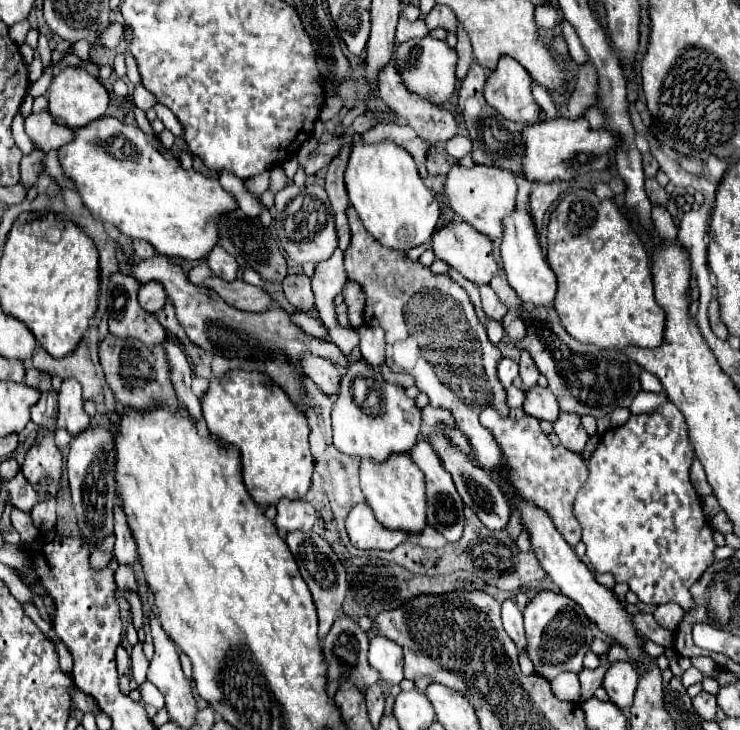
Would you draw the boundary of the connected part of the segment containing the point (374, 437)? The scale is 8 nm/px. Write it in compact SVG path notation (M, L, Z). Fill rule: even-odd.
M354 364L354 372L342 374L340 378L340 392L334 396L334 410L332 410L332 428L334 428L334 446L350 456L358 458L374 458L378 462L386 460L394 452L408 452L420 434L420 408L414 406L414 398L404 394L404 388L396 384L382 384L382 412L380 414L366 414L352 398L350 384L360 372L360 364Z

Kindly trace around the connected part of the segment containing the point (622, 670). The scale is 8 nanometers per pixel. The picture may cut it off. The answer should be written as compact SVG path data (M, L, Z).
M614 662L610 664L604 676L604 690L618 708L626 708L632 704L634 692L638 684L638 672L632 662Z

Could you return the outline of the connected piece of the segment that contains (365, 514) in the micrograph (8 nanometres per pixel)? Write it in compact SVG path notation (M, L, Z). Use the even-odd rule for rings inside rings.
M356 504L348 518L346 518L346 530L350 536L350 542L356 548L368 550L394 550L404 540L408 540L408 534L402 534L402 530L386 530L372 514L368 504Z

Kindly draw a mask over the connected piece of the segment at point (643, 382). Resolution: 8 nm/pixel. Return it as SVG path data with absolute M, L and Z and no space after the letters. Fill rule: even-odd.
M642 370L642 374L640 374L640 386L646 392L662 392L662 384L658 382L658 378L654 378L654 374L650 374L646 370Z

